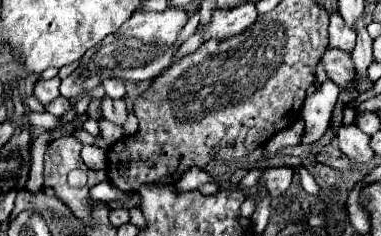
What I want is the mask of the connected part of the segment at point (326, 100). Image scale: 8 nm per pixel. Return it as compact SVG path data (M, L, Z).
M331 79L319 83L315 93L307 95L301 109L301 117L305 121L305 135L301 141L303 145L319 141L323 133L329 129L337 97L339 97L339 87Z

